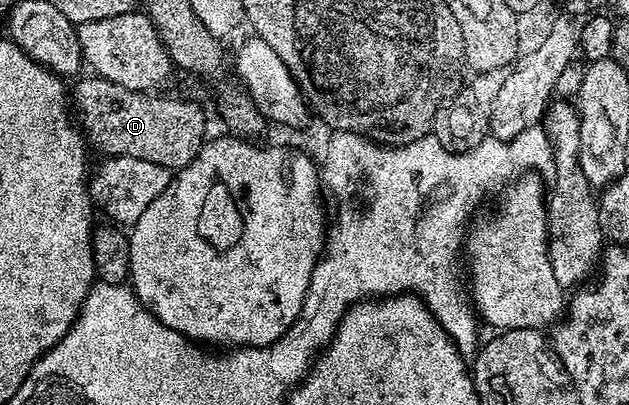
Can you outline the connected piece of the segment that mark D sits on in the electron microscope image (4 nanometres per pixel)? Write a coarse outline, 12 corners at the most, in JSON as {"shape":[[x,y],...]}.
{"shape":[[95,74],[70,88],[105,157],[179,170],[206,142],[192,100]]}

